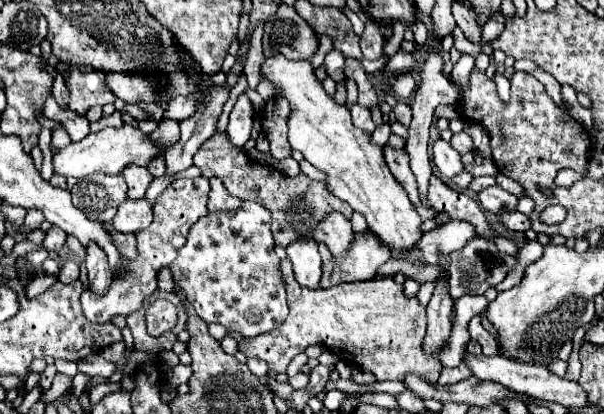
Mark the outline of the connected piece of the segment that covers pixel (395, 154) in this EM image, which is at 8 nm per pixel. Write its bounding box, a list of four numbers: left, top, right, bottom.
[385,147,419,205]

